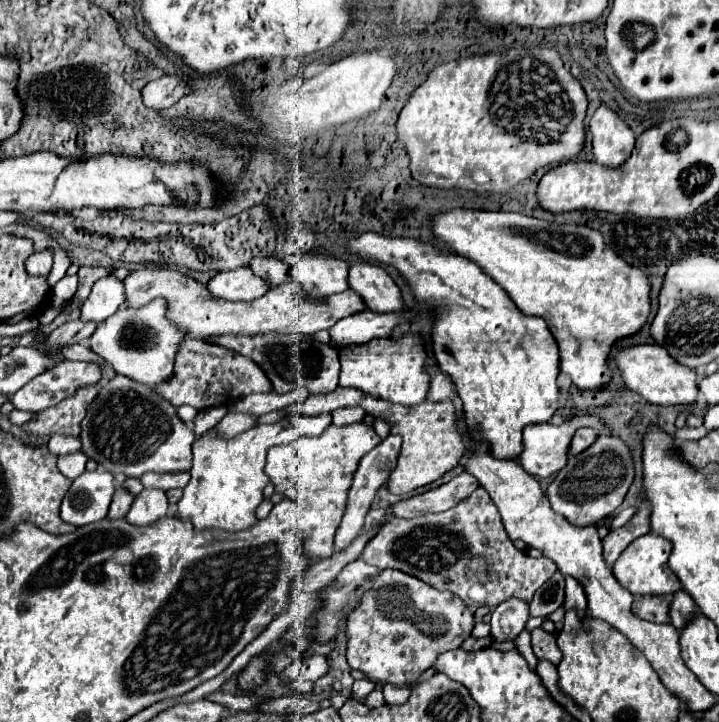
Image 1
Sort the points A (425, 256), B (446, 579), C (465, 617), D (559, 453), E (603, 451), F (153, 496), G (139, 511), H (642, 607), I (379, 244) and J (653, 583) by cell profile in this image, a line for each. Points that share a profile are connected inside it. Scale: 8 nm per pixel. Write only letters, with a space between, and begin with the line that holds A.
A I
B
C
D
E
F G
H
J

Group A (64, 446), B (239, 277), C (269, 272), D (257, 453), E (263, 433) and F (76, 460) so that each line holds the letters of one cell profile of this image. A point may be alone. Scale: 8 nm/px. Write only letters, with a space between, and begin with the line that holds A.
A
B
C
D E
F

